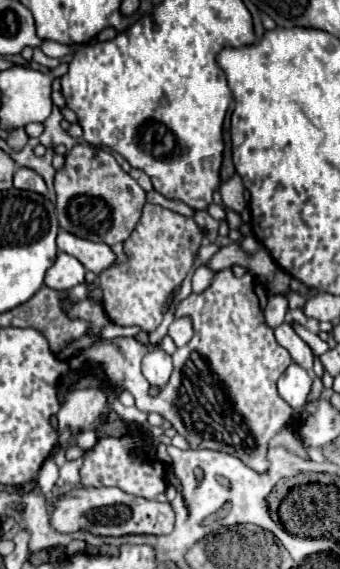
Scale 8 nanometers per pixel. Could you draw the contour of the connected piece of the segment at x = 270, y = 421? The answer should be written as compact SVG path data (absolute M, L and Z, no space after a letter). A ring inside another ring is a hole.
M232 270L216 272L206 292L188 296L176 310L176 316L182 318L176 318L168 330L176 346L182 348L174 352L174 372L158 395L150 394L150 384L140 372L142 356L154 348L140 344L136 338L102 340L74 356L70 366L82 368L86 362L102 364L112 386L130 390L136 398L138 410L146 414L156 412L166 418L174 430L188 440L190 448L208 448L232 454L248 468L264 474L270 468L266 456L268 442L290 426L296 414L276 390L276 380L292 360L286 348L274 340L274 330L266 324L266 300L266 288L252 274L246 272L238 278ZM200 360L208 362L210 370L200 370Z

